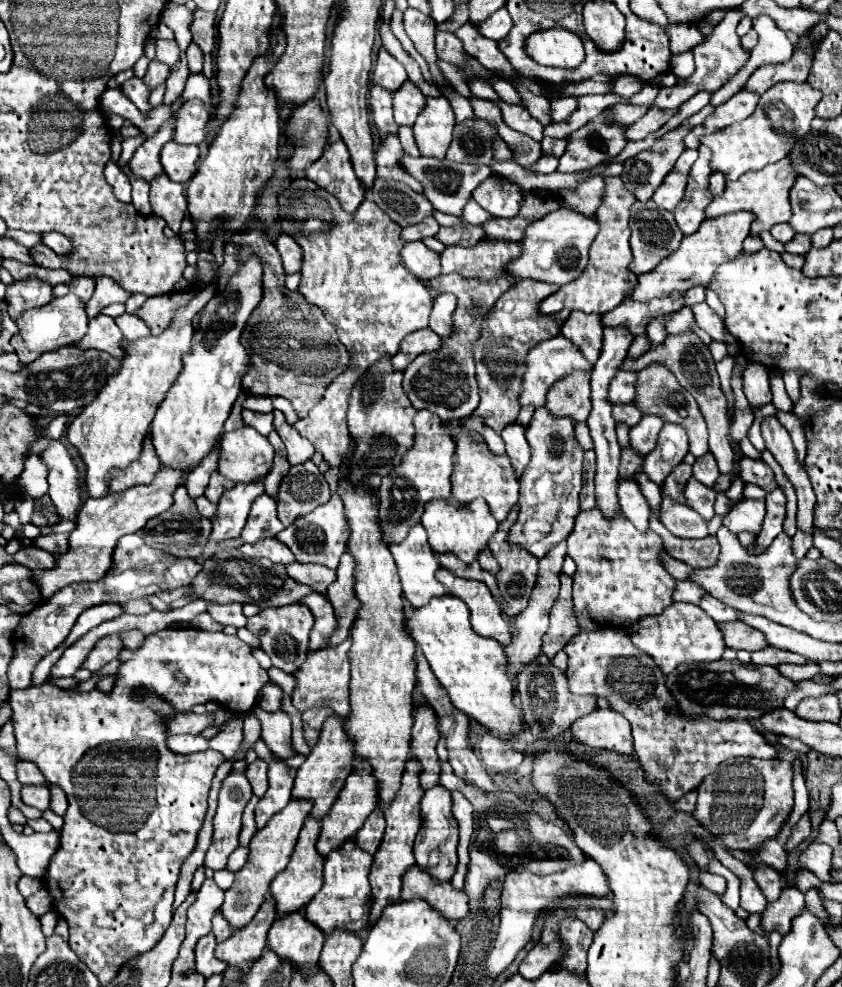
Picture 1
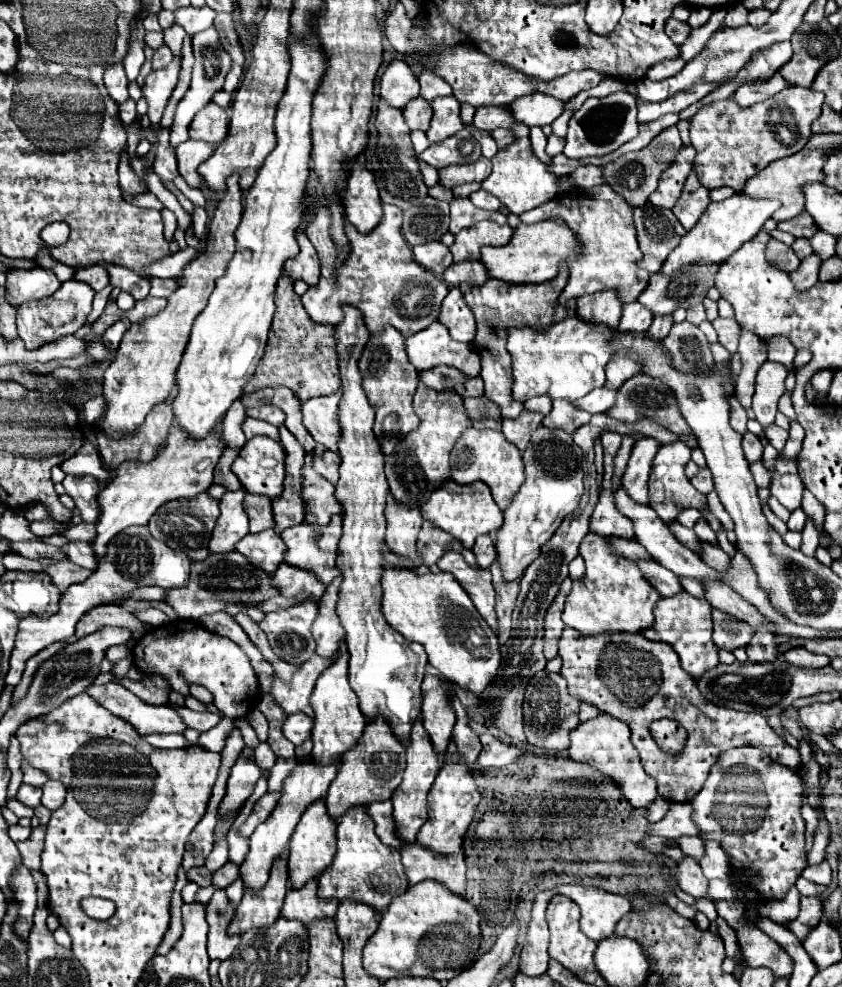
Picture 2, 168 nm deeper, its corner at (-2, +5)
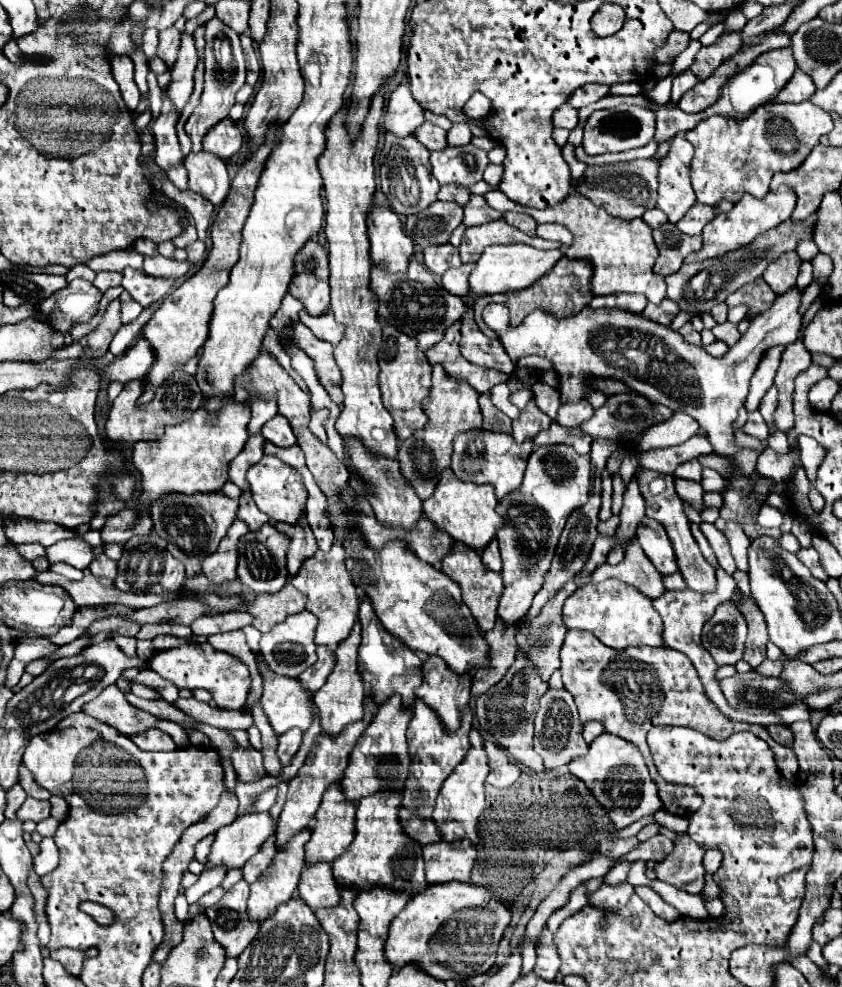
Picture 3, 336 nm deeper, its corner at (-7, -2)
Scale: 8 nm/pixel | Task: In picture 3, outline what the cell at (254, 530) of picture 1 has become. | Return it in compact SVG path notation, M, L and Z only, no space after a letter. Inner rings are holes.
M241 494L241 496L239 496L237 518L243 520L243 522L249 526L249 530L259 530L263 524L269 522L267 514L263 514L263 512L255 506L251 494Z

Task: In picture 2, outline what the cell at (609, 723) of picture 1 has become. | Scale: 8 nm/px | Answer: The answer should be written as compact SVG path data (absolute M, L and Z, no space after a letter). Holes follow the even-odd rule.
M600 713L596 719L584 721L574 731L570 731L570 741L572 741L572 745L568 749L568 755L574 761L588 763L588 765L600 769L602 773L606 773L608 777L612 777L614 781L618 781L622 787L624 799L628 799L632 807L636 807L636 809L648 807L658 797L654 779L642 771L638 751L630 741L630 727L624 721L614 719L612 715Z

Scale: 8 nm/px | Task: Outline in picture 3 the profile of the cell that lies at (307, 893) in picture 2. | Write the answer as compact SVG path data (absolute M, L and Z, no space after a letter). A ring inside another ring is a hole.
M325 862L305 864L297 890L299 890L299 896L313 910L337 906L341 898L339 888L335 886L335 878L331 874L331 864L325 864Z

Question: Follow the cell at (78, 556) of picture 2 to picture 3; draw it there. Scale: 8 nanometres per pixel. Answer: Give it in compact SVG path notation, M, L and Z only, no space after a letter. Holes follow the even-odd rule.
M99 554L99 556L95 556L95 560L91 562L89 570L91 570L91 574L95 574L95 576L115 578L115 576L117 576L117 560L111 560L111 558L107 558L105 554Z

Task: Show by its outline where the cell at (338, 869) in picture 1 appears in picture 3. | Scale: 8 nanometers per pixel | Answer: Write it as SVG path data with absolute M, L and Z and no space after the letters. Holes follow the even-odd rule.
M379 790L357 802L357 832L345 854L333 862L333 874L341 888L369 890L373 886L387 886L393 890L421 892L427 886L423 872L423 856L419 842L403 834L399 822L401 790Z

